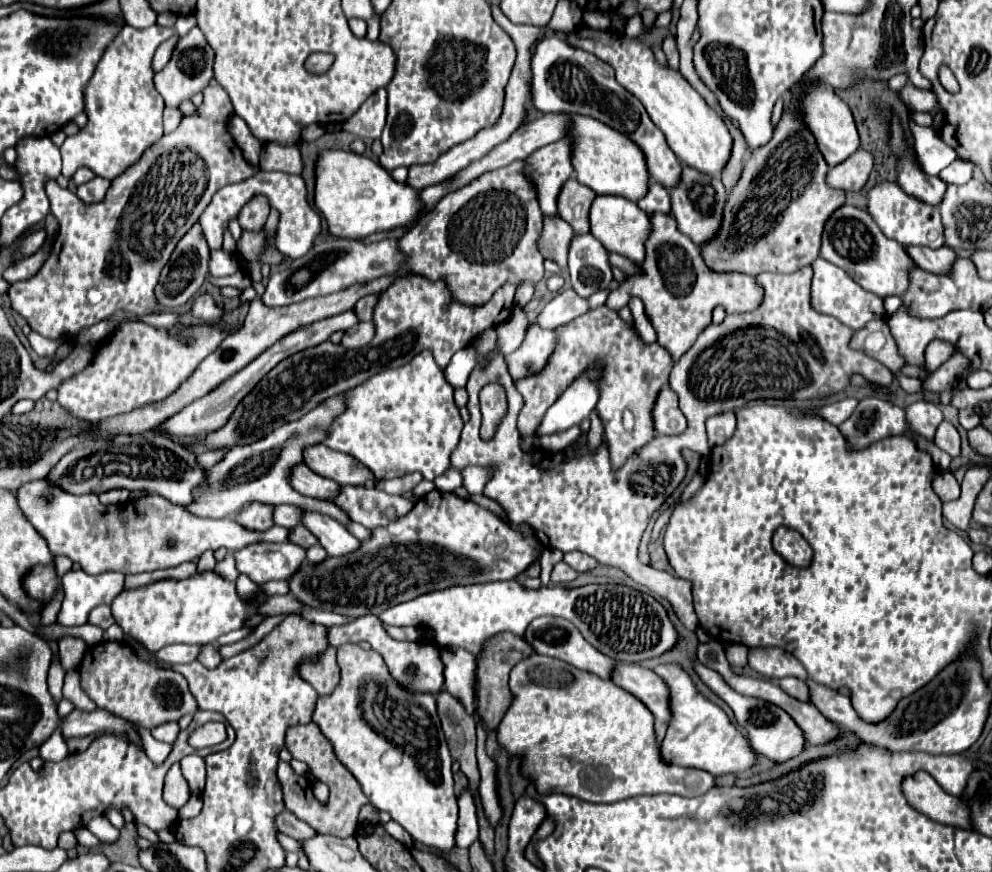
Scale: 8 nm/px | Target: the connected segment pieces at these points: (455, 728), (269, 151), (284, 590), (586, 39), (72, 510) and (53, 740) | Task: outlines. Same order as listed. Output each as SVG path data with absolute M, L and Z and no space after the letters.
M446 690L436 696L436 702L450 754L460 762L462 772L468 776L470 792L476 796L480 782L480 772L476 764L476 722L472 716L466 714L464 706Z
M266 144L260 154L260 170L282 170L290 174L302 174L302 158L296 146Z
M280 580L264 584L260 590L262 590L262 592L266 592L268 596L274 596L274 594L288 594L288 592L290 592L290 588L288 588L288 582L280 582Z
M580 26L568 36L568 40L572 46L598 56L616 70L616 80L644 104L652 122L664 132L668 146L682 164L688 164L698 172L708 172L710 176L720 176L732 154L732 134L724 120L706 104L706 100L684 80L680 72L658 66L654 52L642 38L624 38L612 32Z
M46 476L32 480L16 490L16 502L26 520L46 538L54 556L68 556L78 562L88 574L122 572L140 574L166 569L186 560L196 560L204 550L228 548L240 550L246 544L256 542L288 542L290 528L270 526L264 532L252 532L236 524L232 518L200 518L192 516L186 506L172 504L162 496L148 494L124 504L104 506L98 494L72 496L62 488L56 488Z
M56 728L54 734L40 746L40 758L44 762L58 762L64 756L68 756L68 748L66 748L60 728Z

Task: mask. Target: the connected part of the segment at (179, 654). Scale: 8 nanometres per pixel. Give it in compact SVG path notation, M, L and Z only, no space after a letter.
M174 644L174 646L158 650L156 658L164 660L168 664L188 664L198 658L200 648L202 646L198 646L198 644Z

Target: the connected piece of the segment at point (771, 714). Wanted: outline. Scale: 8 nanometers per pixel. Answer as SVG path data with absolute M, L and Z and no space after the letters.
M696 662L696 672L700 674L702 682L704 682L714 694L718 694L724 702L728 702L728 706L732 708L738 724L748 732L748 740L750 740L752 748L754 748L758 754L762 754L762 756L766 756L766 758L770 758L770 760L774 760L774 762L786 762L786 760L790 760L790 758L800 756L800 754L806 750L806 738L804 738L804 734L800 732L800 726L788 716L788 712L784 712L782 708L778 708L778 706L774 706L774 704L770 704L770 702L764 702L764 700L758 700L758 698L746 698L746 696L734 692L716 670L706 668L706 666L702 666L700 662Z

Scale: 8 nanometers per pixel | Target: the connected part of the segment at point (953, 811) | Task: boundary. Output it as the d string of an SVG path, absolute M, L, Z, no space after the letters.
M918 770L912 776L904 776L902 794L912 808L928 818L956 828L970 828L970 808L960 798L944 792L928 772Z

